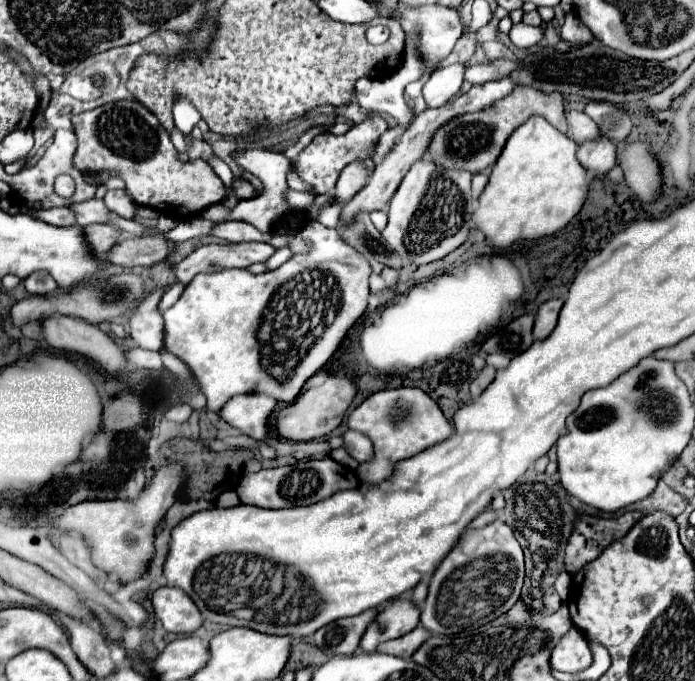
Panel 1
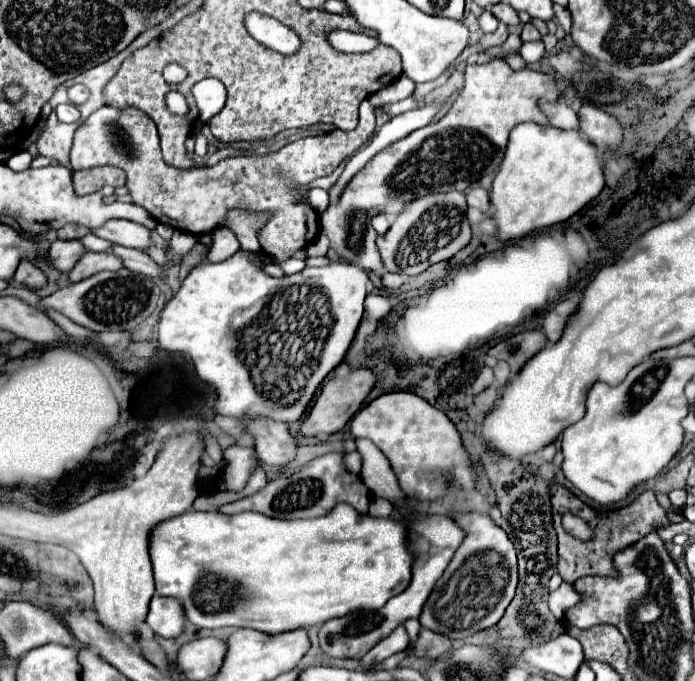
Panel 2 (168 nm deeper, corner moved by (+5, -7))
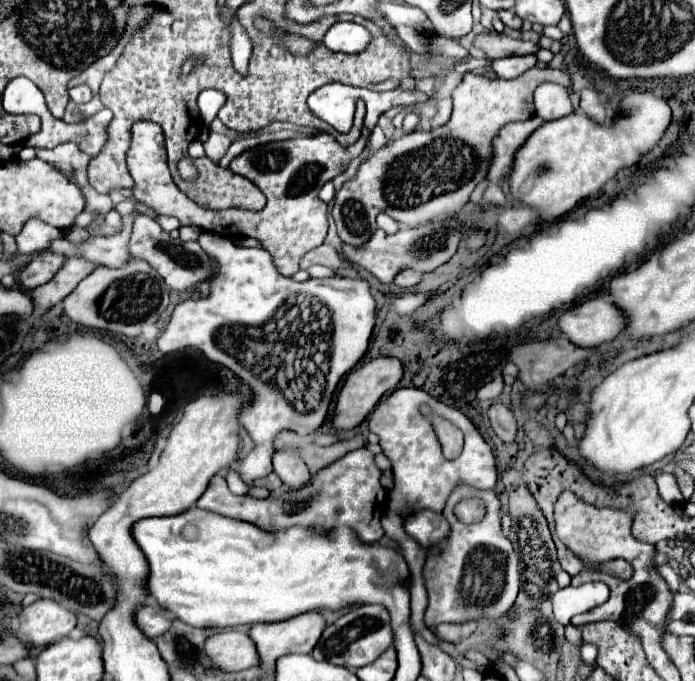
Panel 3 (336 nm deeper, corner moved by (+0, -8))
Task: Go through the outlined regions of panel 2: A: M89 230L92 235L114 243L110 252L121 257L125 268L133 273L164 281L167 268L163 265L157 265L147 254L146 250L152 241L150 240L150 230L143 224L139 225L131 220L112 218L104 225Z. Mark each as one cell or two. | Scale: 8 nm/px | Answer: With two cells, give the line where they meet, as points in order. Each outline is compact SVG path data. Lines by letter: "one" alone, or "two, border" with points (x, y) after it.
A: two, border (114, 244), (121, 244), (145, 251)

